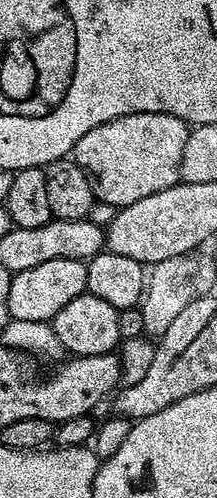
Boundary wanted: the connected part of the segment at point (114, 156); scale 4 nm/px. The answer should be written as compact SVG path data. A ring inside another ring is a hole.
M135 112L94 126L74 149L76 165L84 171L96 200L122 209L158 190L166 190L180 180L182 150L188 141L189 125L164 112Z

